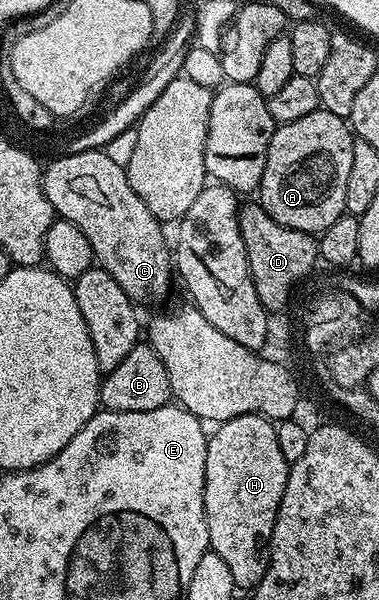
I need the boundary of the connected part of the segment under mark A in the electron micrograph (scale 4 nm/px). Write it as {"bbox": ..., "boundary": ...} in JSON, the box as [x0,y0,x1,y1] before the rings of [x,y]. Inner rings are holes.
{"bbox":[259,110,355,236],"boundary":[[[326,110],[311,112],[311,116],[302,116],[300,120],[278,125],[273,131],[273,139],[267,152],[267,164],[259,187],[259,204],[279,224],[292,230],[298,230],[310,236],[319,236],[339,216],[345,213],[347,196],[347,176],[351,169],[351,148],[355,135],[350,123]]]}

